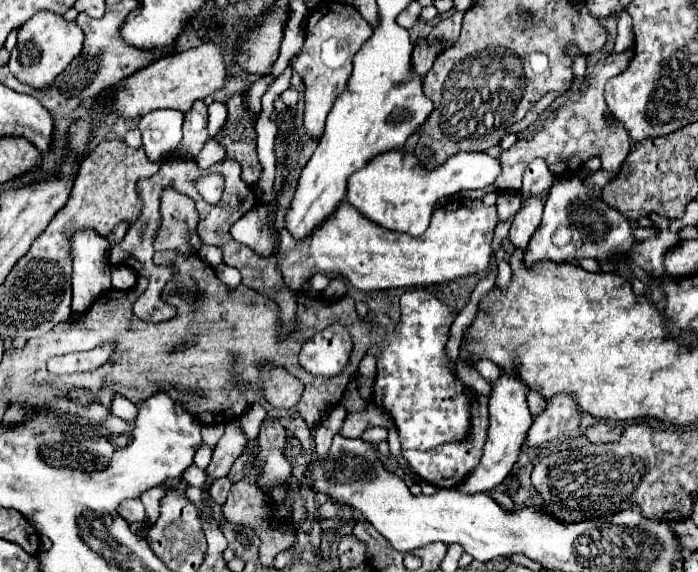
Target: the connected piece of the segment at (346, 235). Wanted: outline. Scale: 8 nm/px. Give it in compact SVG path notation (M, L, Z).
M461 199L435 209L429 229L421 237L411 237L379 227L345 201L309 239L297 241L283 227L279 231L281 253L277 265L283 271L285 285L293 291L299 291L301 283L315 273L335 273L361 291L431 285L487 271L497 223L495 205L487 207L483 201Z

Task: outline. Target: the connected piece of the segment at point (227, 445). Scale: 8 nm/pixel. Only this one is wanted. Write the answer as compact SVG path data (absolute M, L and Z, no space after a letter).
M233 419L225 425L225 435L221 437L221 441L217 443L217 447L213 449L213 457L211 463L205 469L207 475L207 487L203 489L203 501L209 501L209 487L213 485L213 481L225 477L231 469L231 465L235 463L235 459L241 455L243 447L245 447L247 435L241 429L239 419Z

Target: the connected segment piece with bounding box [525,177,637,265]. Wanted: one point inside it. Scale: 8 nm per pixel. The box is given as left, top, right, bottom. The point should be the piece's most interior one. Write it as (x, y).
(598, 231)

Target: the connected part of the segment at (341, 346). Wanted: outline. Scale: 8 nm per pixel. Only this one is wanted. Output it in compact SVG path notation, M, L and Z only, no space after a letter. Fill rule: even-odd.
M335 323L303 345L299 353L299 363L301 367L305 367L305 371L313 375L333 377L345 369L349 353L351 353L349 331Z

